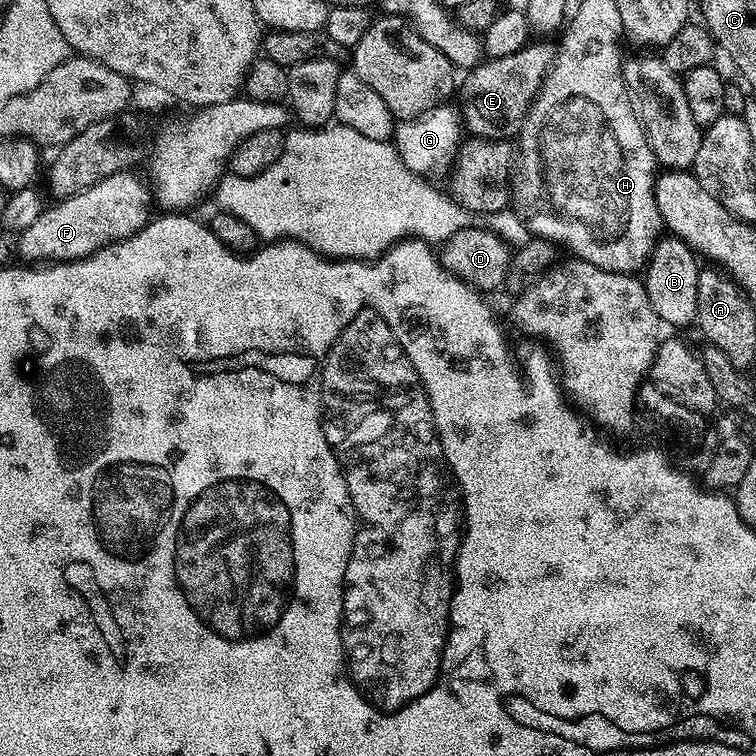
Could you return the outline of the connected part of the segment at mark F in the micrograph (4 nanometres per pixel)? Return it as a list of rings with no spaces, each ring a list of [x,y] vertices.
[[[131,171],[115,172],[94,186],[57,199],[53,208],[45,207],[30,226],[19,229],[17,236],[20,237],[14,240],[15,255],[32,266],[44,266],[49,262],[66,264],[69,260],[85,260],[99,248],[141,232],[150,219],[150,192],[146,184],[144,189],[143,182],[132,175]]]

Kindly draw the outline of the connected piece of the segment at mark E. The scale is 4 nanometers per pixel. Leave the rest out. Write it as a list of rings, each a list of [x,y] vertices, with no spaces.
[[[529,42],[522,50],[506,54],[506,58],[488,58],[467,73],[458,88],[459,119],[467,135],[481,140],[516,138],[523,126],[524,117],[539,91],[542,77],[552,63],[553,45],[548,42]]]

